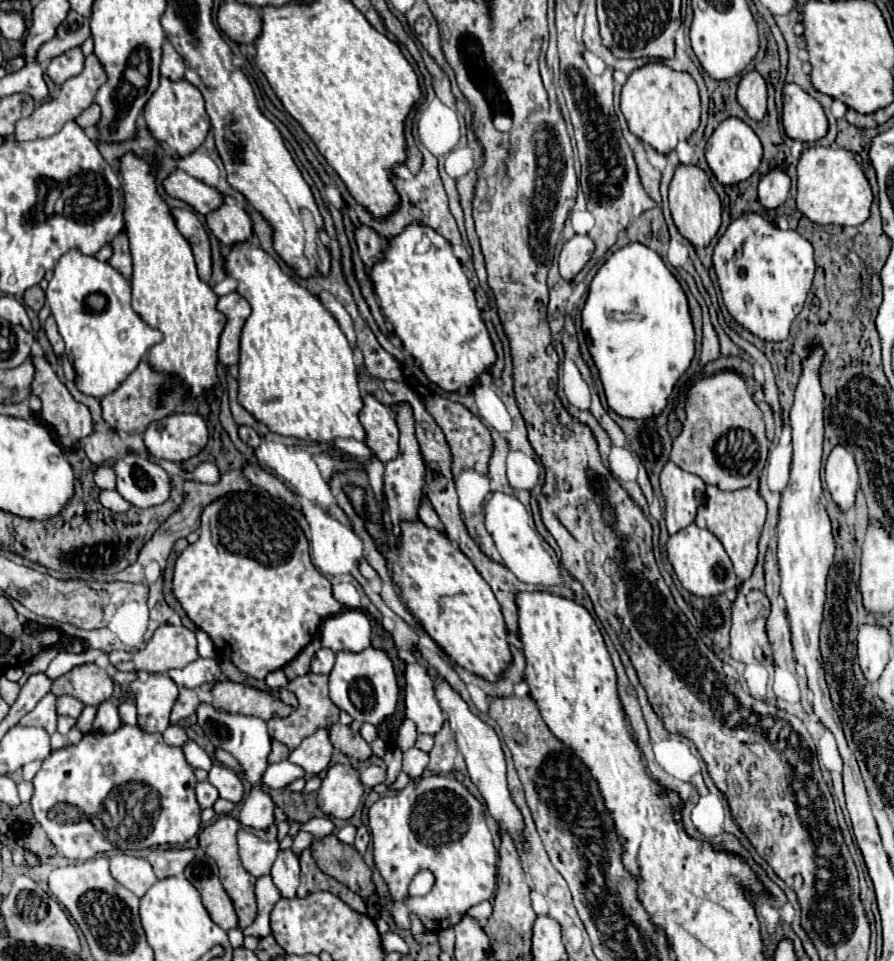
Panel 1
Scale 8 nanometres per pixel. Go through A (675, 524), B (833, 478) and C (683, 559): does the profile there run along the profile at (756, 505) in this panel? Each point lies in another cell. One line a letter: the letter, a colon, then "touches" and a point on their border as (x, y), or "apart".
A: touches (700, 504)
B: apart
C: touches (722, 546)

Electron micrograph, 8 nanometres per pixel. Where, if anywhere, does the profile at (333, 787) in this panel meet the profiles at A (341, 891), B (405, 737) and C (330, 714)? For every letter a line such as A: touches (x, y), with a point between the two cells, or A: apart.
A: apart
B: apart
C: apart

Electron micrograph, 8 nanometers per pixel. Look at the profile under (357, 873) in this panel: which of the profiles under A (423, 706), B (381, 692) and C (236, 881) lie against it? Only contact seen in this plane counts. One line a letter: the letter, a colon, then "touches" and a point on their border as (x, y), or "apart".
A: apart
B: apart
C: apart

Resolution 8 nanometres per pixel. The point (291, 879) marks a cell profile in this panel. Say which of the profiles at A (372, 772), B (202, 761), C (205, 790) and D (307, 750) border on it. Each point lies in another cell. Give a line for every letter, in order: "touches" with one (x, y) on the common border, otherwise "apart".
A: apart
B: apart
C: apart
D: apart

